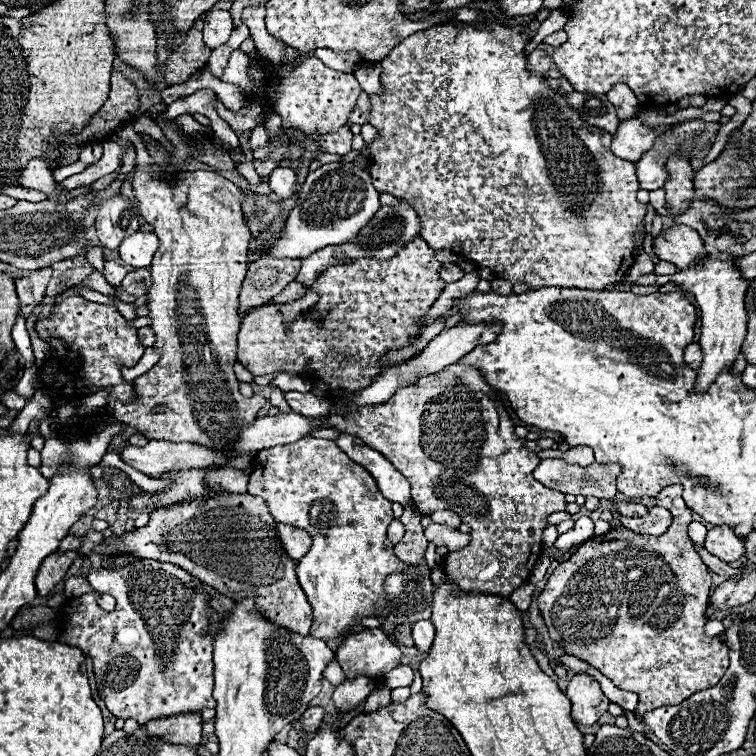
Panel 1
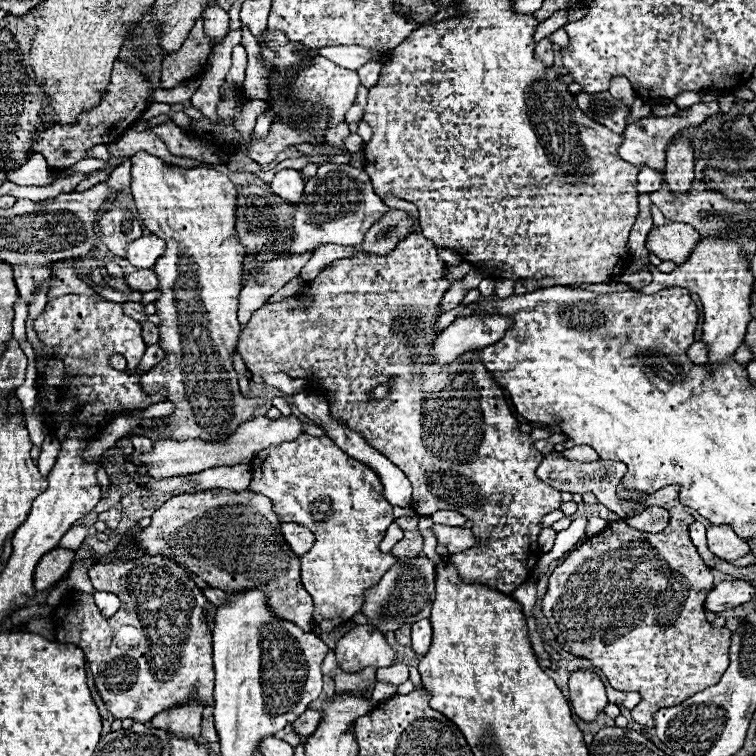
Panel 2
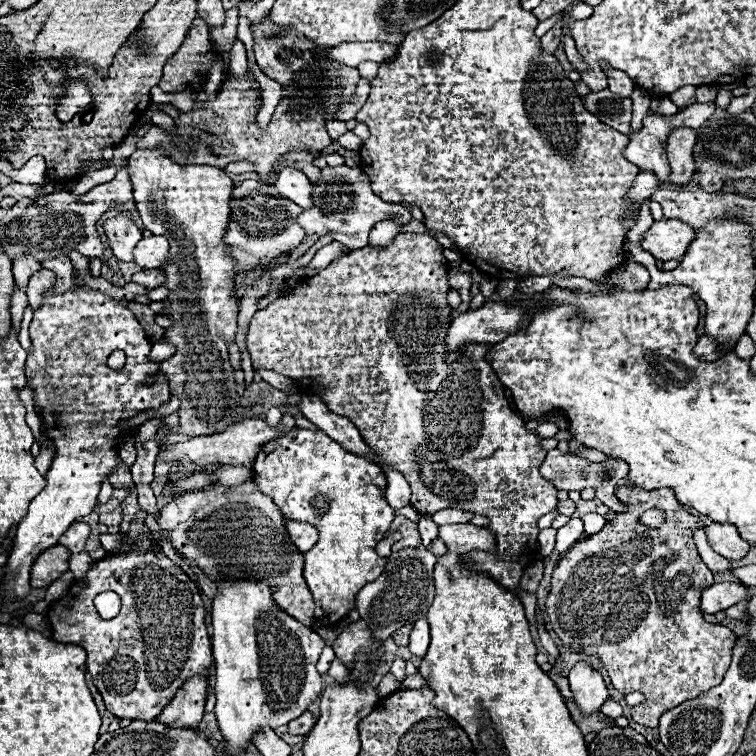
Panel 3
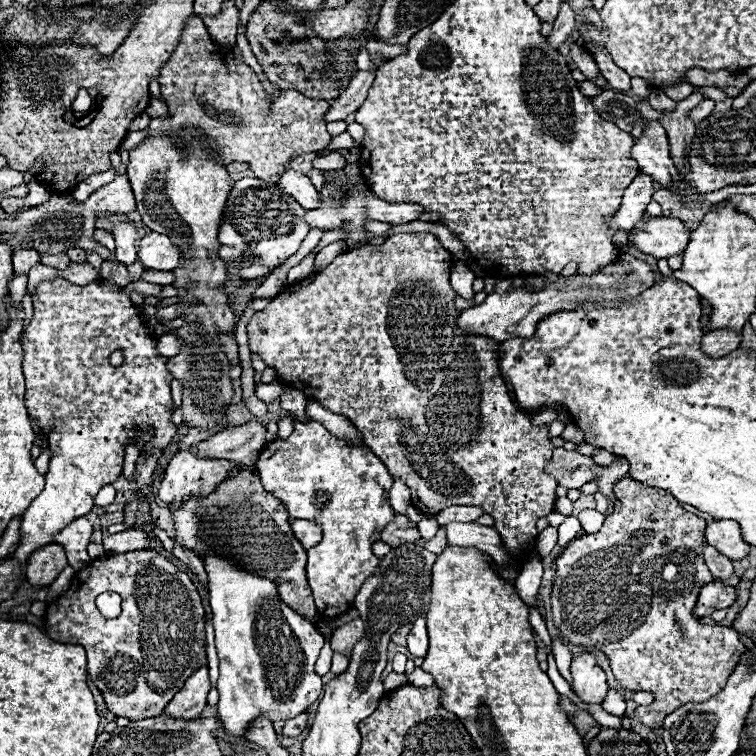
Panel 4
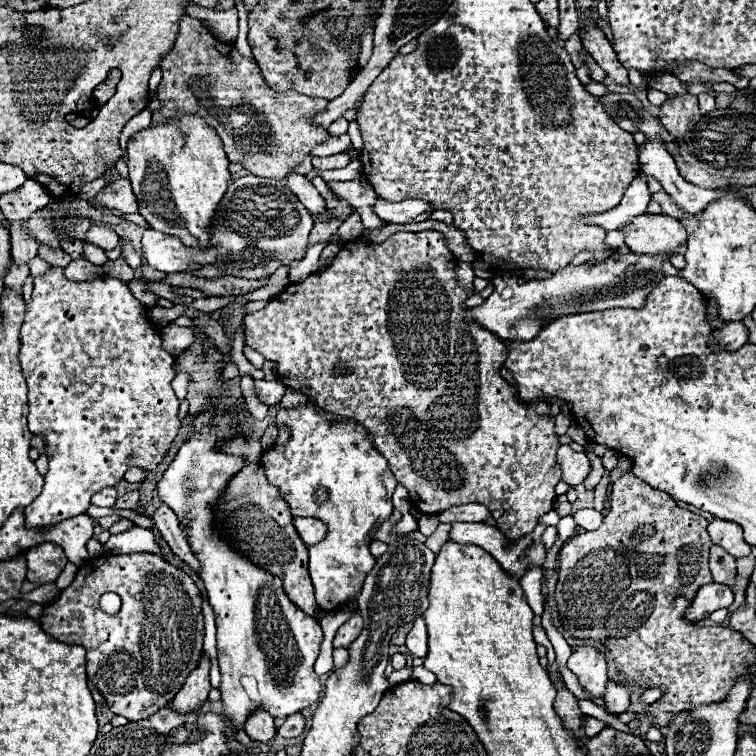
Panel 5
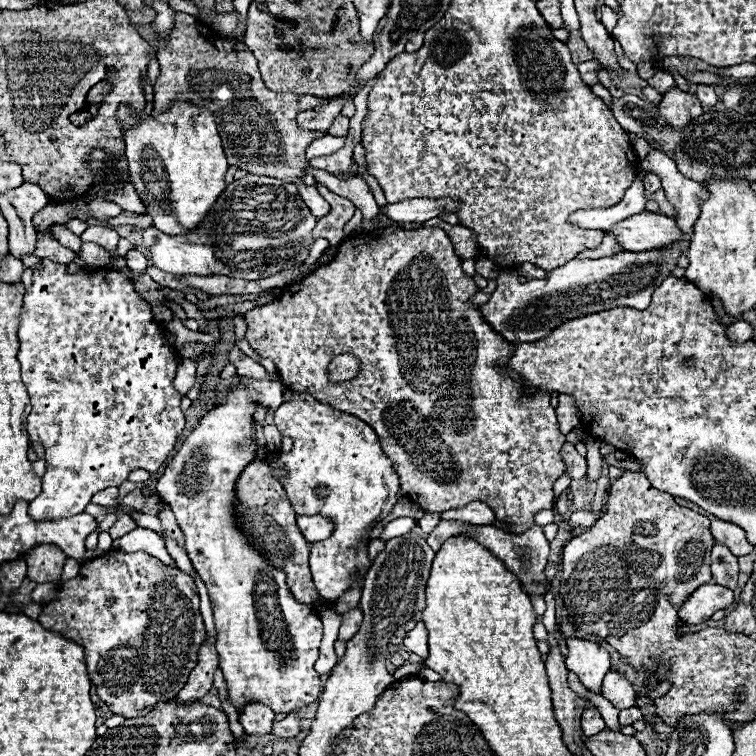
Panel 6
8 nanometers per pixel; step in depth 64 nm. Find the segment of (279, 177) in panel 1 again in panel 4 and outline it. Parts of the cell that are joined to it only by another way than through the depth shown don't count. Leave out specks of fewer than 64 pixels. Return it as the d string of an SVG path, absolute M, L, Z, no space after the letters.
M286 170L282 176L280 176L280 182L278 186L288 192L290 196L294 196L294 200L298 200L306 210L312 210L312 208L320 208L320 196L318 196L318 190L312 186L310 178L296 172L296 170Z

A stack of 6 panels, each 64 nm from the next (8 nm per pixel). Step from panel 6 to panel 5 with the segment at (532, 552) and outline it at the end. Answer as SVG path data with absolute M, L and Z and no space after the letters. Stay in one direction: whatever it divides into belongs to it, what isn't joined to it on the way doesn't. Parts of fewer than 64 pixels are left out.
M456 522L456 524L452 526L450 538L452 538L454 542L476 544L476 546L484 548L486 552L490 552L490 554L498 560L498 564L500 564L506 572L510 572L512 576L522 578L530 568L544 564L544 558L546 558L546 548L544 548L544 544L542 544L542 532L544 532L544 528L546 528L544 524L538 524L538 526L534 528L534 532L522 536L520 540L510 542L510 540L506 538L506 534L500 532L496 526L488 526L488 524L482 524L482 522L480 522L480 524L474 524L474 522Z

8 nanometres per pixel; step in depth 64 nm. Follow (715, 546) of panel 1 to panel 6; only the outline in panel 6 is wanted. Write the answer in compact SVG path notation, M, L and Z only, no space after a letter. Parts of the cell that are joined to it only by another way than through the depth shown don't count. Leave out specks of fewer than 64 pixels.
M714 520L712 526L712 536L718 544L724 544L730 548L732 554L736 556L746 556L752 552L752 544L746 540L746 532L736 526L736 524L730 524L730 522L724 522L724 520Z

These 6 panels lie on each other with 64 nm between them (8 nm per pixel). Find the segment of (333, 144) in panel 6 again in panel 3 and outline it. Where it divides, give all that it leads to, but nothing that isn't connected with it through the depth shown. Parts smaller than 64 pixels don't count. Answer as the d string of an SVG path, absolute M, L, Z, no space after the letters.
M346 132L346 134L342 134L342 136L338 138L338 144L340 144L342 148L346 148L346 150L360 150L362 140L360 140L358 136L354 136L352 132Z

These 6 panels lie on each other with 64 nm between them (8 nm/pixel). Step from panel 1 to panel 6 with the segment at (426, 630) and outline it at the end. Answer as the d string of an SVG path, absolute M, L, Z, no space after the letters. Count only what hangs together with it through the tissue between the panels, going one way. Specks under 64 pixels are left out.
M418 622L416 628L406 634L406 638L402 640L402 644L404 644L410 652L418 654L420 658L426 658L426 656L428 656L428 632L426 632L424 624Z

